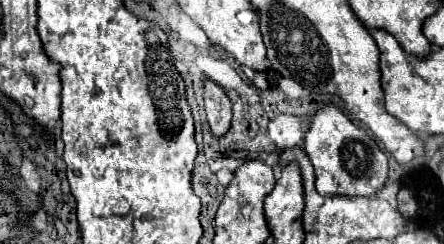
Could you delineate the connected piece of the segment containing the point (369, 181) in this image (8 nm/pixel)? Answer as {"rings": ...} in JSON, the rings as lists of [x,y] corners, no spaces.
{"rings":[[[326,103],[316,109],[310,121],[310,129],[304,137],[304,151],[314,165],[316,191],[320,191],[320,195],[370,197],[384,187],[384,181],[388,177],[388,159],[378,147],[372,131],[368,131],[368,127],[352,123],[334,103]]]}

